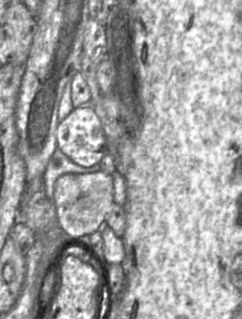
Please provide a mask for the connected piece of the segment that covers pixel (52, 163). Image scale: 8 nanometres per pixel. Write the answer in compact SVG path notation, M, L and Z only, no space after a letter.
M56 149L49 159L43 174L43 188L49 199L53 201L56 180L67 173L92 173L102 171L99 164L83 167L70 160L60 149Z

